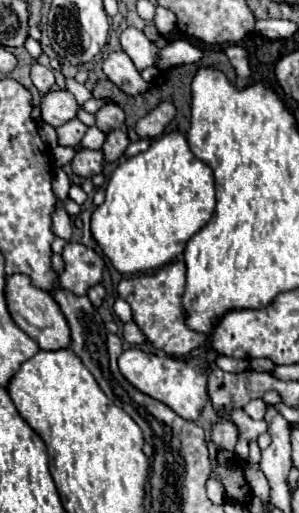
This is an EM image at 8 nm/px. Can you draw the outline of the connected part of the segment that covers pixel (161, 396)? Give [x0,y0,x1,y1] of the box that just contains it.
[118,346,218,420]

